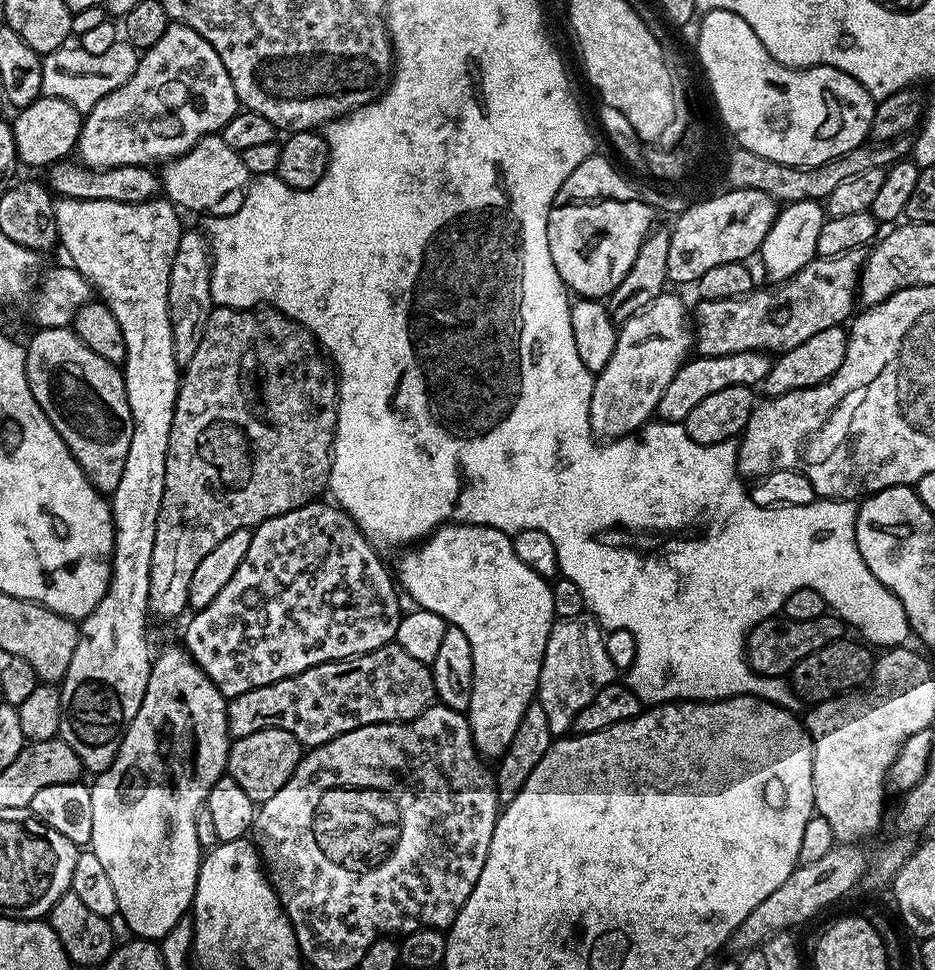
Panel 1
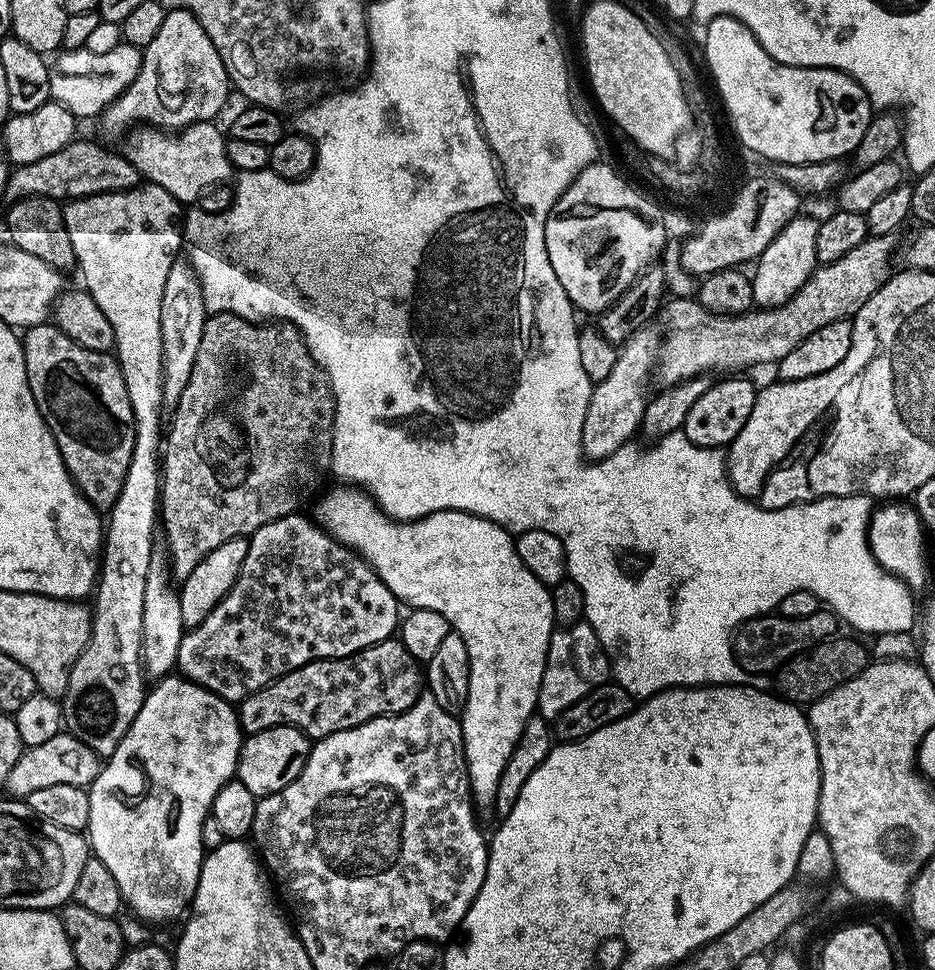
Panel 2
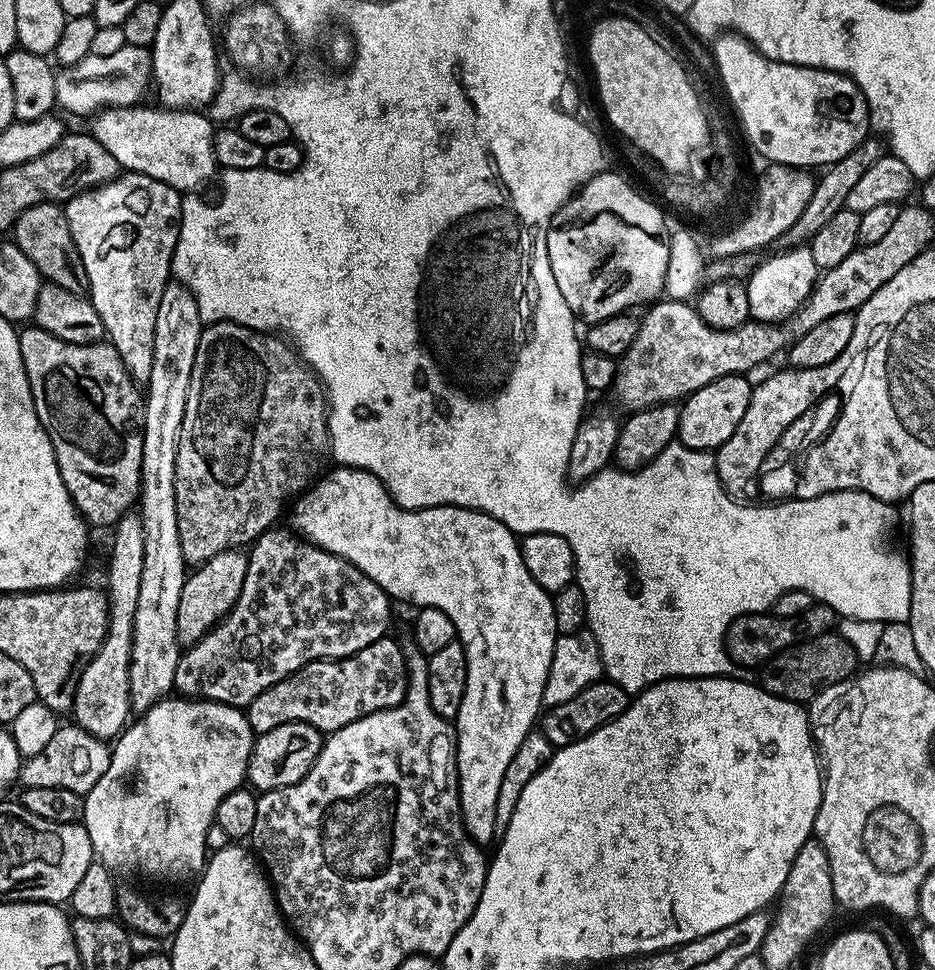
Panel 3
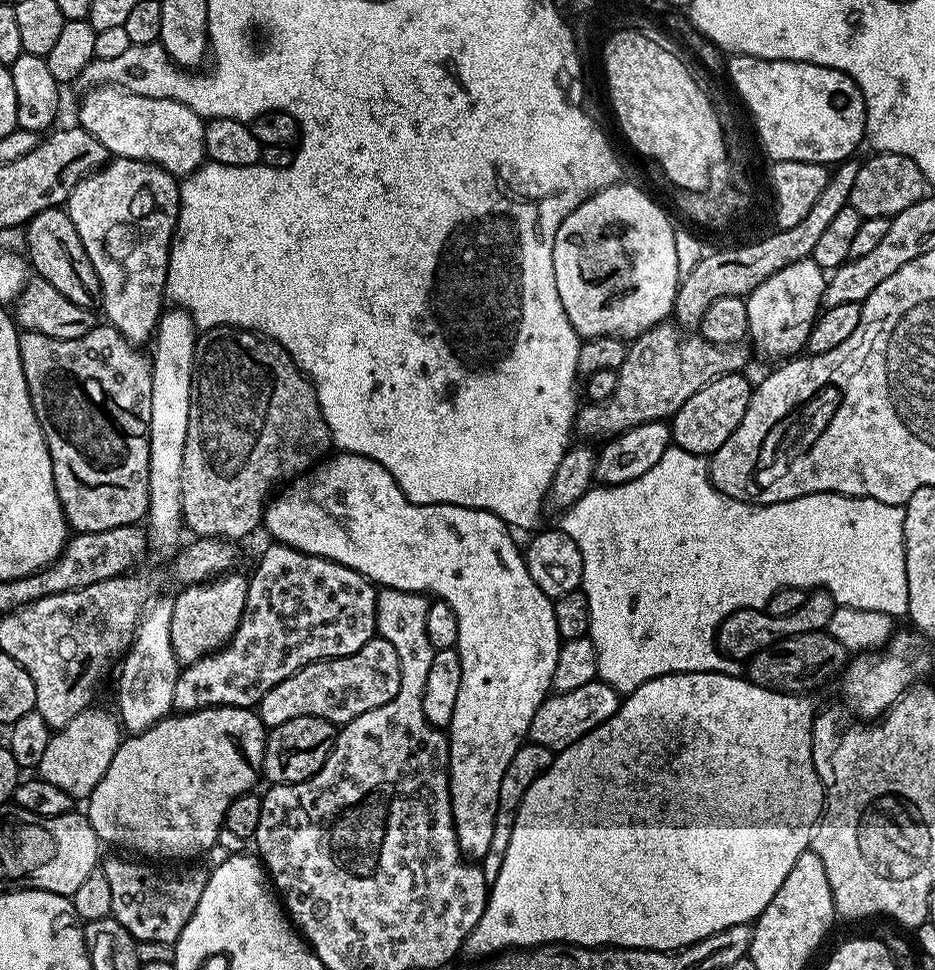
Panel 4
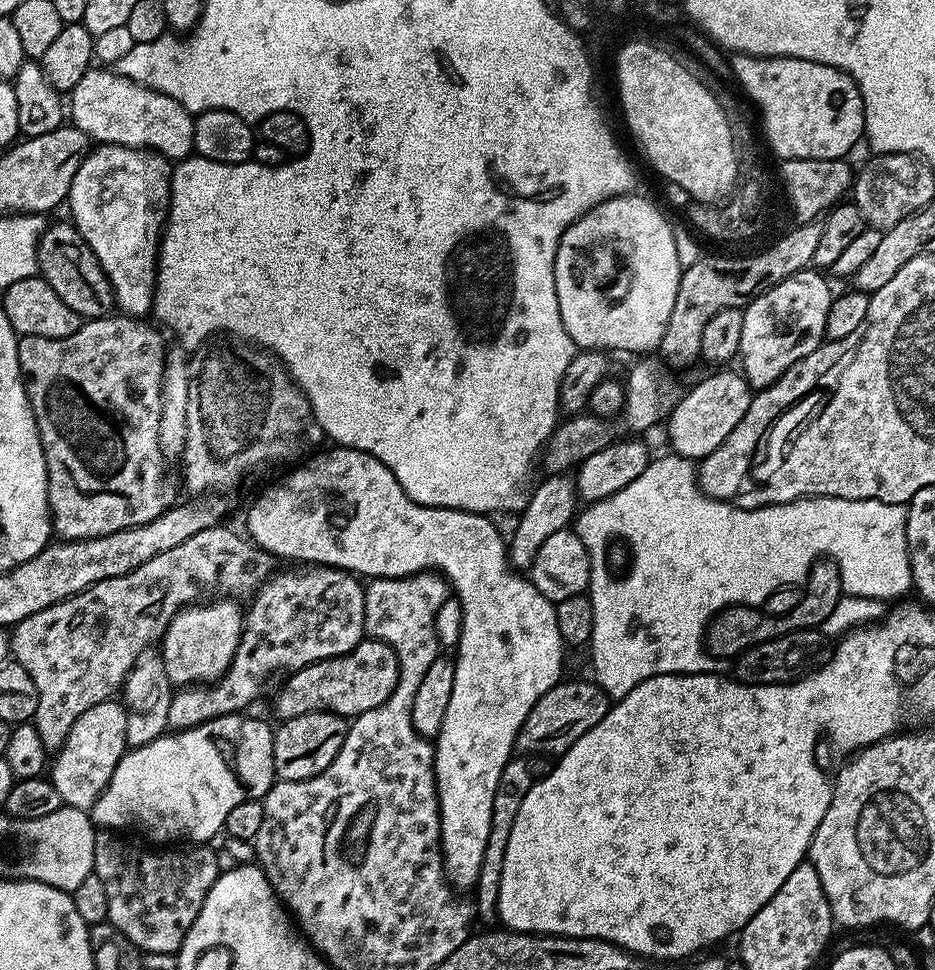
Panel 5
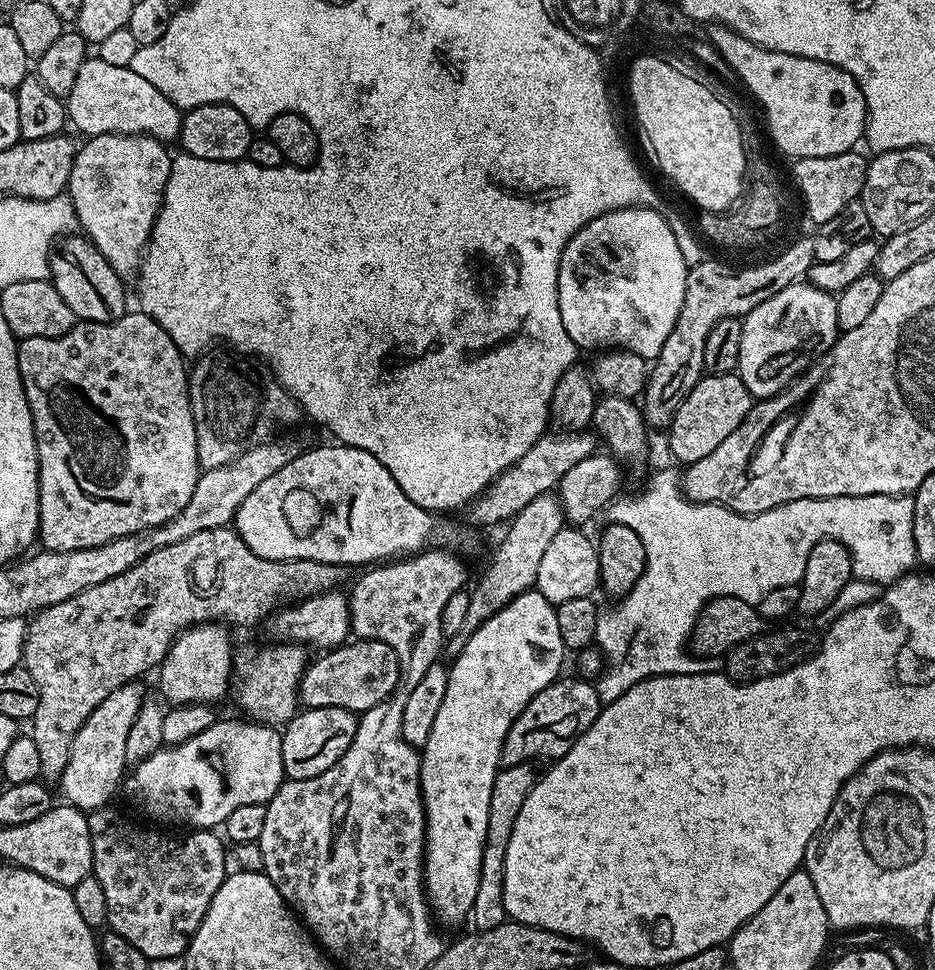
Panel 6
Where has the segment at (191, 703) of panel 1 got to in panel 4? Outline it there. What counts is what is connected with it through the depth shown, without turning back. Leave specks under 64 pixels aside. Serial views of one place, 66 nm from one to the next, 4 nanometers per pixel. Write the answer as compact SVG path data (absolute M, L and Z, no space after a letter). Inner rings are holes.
M203 708L202 710L198 710L197 712L182 712L179 714L169 714L164 717L163 720L159 720L157 724L154 726L150 726L150 730L146 730L145 732L139 734L129 735L127 738L121 739L120 749L114 754L114 762L110 762L110 770L106 770L106 774L102 778L102 782L98 782L98 786L95 790L92 791L91 796L87 797L86 804L88 804L88 809L86 809L86 815L88 817L88 821L90 822L90 826L94 826L94 830L96 831L96 836L98 839L103 842L105 845L108 844L117 844L120 848L129 848L129 853L139 854L141 857L147 858L152 862L160 862L156 860L184 860L180 862L188 862L191 856L196 856L199 852L204 852L207 848L212 848L216 844L216 839L219 836L222 836L221 828L224 822L224 815L226 814L226 810L230 806L230 802L234 798L238 798L239 796L251 793L253 791L252 788L256 784L256 779L259 781L262 776L262 769L264 766L264 746L266 743L266 729L264 723L260 721L259 715L253 709L250 708Z

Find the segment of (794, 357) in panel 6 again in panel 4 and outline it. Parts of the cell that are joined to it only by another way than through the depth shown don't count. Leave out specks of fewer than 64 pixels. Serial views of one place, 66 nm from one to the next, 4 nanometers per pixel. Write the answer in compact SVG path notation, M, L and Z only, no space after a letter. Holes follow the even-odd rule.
M811 258L770 274L762 286L746 297L751 347L764 356L795 357L807 345L814 322L822 311L825 283L825 269L819 268Z

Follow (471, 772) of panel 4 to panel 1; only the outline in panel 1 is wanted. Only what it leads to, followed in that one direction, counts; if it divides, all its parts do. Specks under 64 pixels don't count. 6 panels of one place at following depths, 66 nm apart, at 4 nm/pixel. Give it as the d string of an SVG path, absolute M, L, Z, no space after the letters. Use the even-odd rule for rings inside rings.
M442 524L431 536L419 541L415 546L409 547L405 552L408 553L400 560L398 584L403 591L405 588L412 595L413 601L411 603L438 614L448 625L462 630L462 634L466 634L466 638L470 638L470 654L474 654L474 690L470 694L470 706L466 713L468 725L472 731L474 746L481 757L489 758L488 756L493 756L493 758L499 758L503 756L504 751L508 749L510 742L514 739L514 734L518 730L518 722L522 722L522 714L526 714L526 710L536 700L536 687L540 681L542 658L546 654L546 642L550 638L552 625L557 619L554 610L554 598L552 597L552 585L545 577L534 574L534 570L530 570L530 566L526 566L526 562L522 562L522 558L518 558L518 554L514 554L512 536L509 533L490 526L482 526L481 524Z

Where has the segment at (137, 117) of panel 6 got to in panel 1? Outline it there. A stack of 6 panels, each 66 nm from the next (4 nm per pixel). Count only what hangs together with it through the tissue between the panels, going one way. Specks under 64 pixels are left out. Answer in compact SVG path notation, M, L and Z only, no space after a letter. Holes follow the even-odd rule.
M218 134L203 136L186 155L167 161L163 168L164 172L159 173L163 195L180 210L189 208L192 212L204 212L207 208L222 203L236 191L239 193L247 189L250 183L250 174L240 153L226 146L226 142Z

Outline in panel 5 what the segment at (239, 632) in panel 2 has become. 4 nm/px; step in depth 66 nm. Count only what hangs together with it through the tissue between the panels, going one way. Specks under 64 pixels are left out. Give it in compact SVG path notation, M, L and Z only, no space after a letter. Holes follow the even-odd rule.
M292 566L289 572L273 571L251 597L244 613L244 629L238 642L238 650L230 666L217 680L210 684L193 684L173 691L170 710L166 714L168 727L172 730L193 728L214 718L234 716L243 713L260 696L264 683L275 672L304 668L319 660L329 660L335 656L354 650L365 639L364 631L364 590L365 585L353 573L342 568L327 566Z

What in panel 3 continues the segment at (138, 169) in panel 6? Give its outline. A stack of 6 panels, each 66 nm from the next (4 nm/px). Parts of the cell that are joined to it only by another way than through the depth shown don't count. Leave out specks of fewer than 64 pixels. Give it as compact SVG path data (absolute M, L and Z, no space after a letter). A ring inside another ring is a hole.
M121 171L109 184L91 188L63 205L74 246L78 246L82 266L86 266L87 295L94 310L98 310L98 318L102 318L107 339L116 347L126 370L137 382L147 382L150 366L154 366L154 318L158 318L162 290L172 276L172 255L180 233L181 199L181 193L166 186L166 182L158 182L158 178Z

